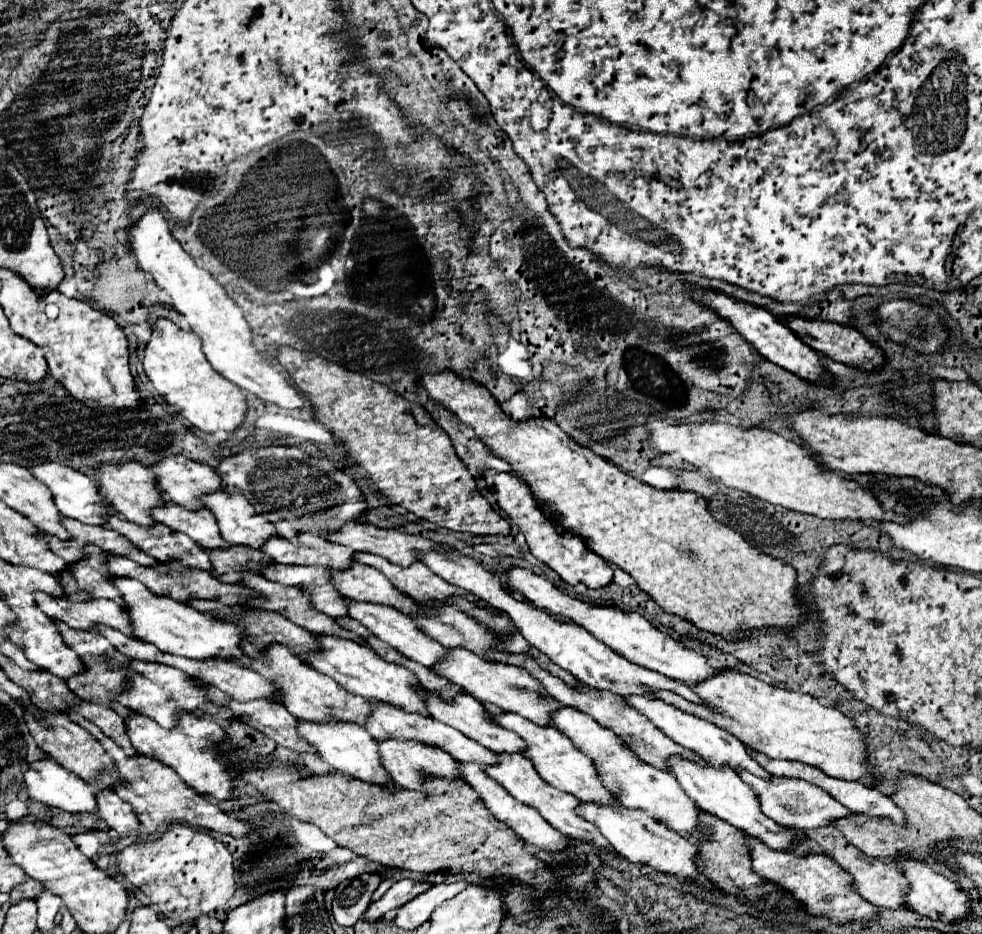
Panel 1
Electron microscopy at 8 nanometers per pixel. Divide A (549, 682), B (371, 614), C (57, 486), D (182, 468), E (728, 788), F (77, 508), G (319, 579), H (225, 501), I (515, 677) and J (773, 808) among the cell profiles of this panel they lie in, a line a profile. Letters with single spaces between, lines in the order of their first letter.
A
B
C F
D
E
G
H
I
J

